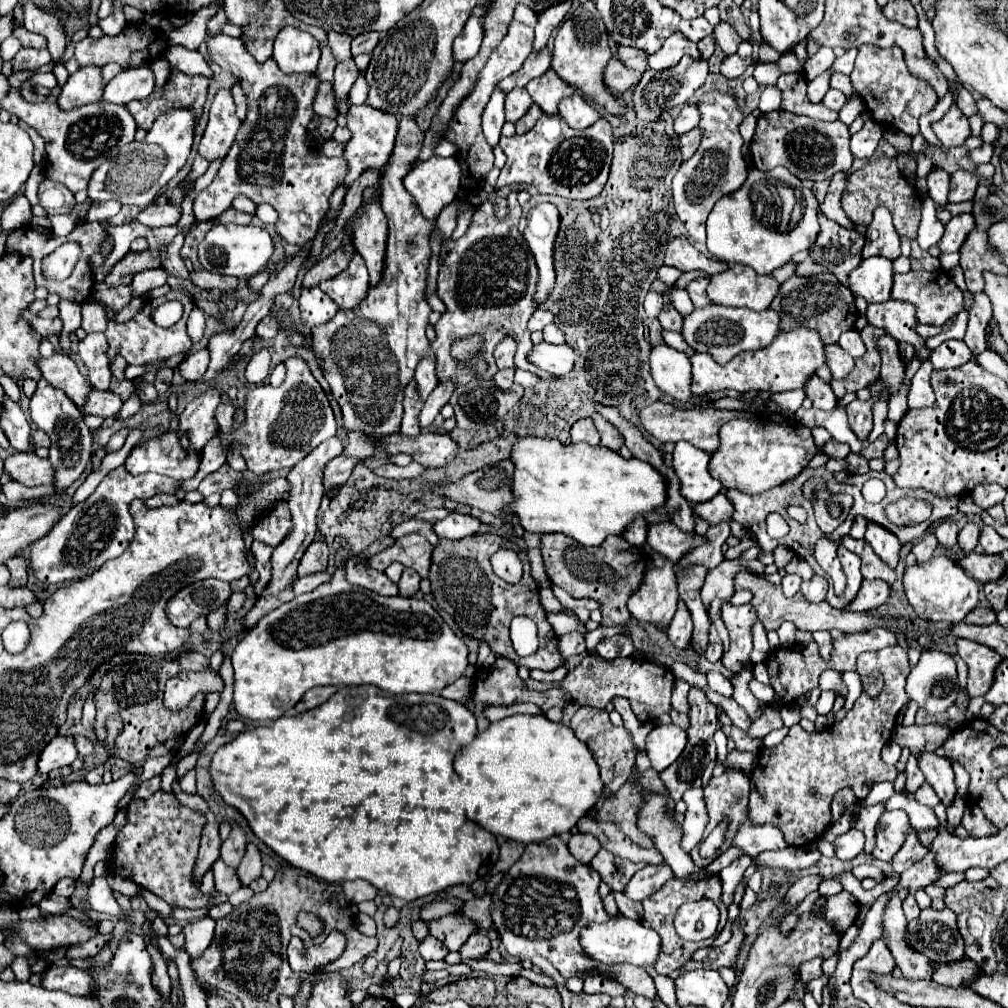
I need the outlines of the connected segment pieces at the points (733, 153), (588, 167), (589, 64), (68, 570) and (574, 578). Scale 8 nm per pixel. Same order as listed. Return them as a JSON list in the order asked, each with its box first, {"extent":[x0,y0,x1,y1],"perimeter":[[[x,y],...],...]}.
[{"extent":[673,93,747,243],"perimeter":[[[707,93],[699,101],[703,139],[697,153],[681,165],[677,175],[673,177],[673,203],[679,219],[687,227],[689,235],[705,243],[707,231],[705,221],[713,209],[713,205],[727,193],[737,191],[747,179],[747,163],[741,155],[743,139],[739,135],[739,123],[743,121],[743,113],[737,107],[737,101],[731,93]]]},{"extent":[497,115,613,199],"perimeter":[[[543,115],[527,135],[501,137],[499,147],[507,155],[497,187],[509,183],[535,185],[539,193],[553,193],[569,199],[591,199],[599,195],[607,183],[613,157],[613,129],[605,119],[595,125],[575,131],[559,115]]]},{"extent":[551,1,623,115],"perimeter":[[[587,1],[579,5],[561,25],[559,33],[555,37],[555,51],[553,51],[553,61],[551,67],[555,69],[561,79],[567,83],[573,83],[573,87],[581,89],[587,97],[591,97],[597,105],[605,105],[605,109],[613,115],[623,113],[623,101],[611,95],[603,83],[603,69],[607,61],[611,59],[611,49],[609,49],[609,35],[605,29],[605,23],[595,7],[593,1]]]},{"extent":[31,465,173,585],"perimeter":[[[123,465],[113,469],[91,497],[73,505],[69,513],[63,515],[63,521],[55,525],[55,531],[51,531],[47,539],[31,545],[31,569],[37,581],[45,585],[77,581],[97,571],[105,561],[119,557],[135,535],[129,503],[133,499],[149,499],[157,493],[169,493],[169,481],[173,479],[159,473],[131,475]]]},{"extent":[541,533,651,659],"perimeter":[[[563,533],[543,535],[541,553],[543,553],[543,563],[545,563],[545,573],[551,579],[551,583],[559,585],[575,599],[587,597],[587,599],[599,601],[601,605],[599,609],[603,615],[601,625],[619,627],[619,633],[615,637],[605,637],[597,643],[595,647],[597,653],[605,659],[631,657],[635,649],[633,649],[631,633],[629,633],[631,613],[627,611],[627,599],[631,597],[631,591],[637,591],[641,587],[651,557],[639,547],[631,547],[623,537],[617,537],[617,535],[607,537],[599,547],[583,547],[575,543],[575,539]]]}]

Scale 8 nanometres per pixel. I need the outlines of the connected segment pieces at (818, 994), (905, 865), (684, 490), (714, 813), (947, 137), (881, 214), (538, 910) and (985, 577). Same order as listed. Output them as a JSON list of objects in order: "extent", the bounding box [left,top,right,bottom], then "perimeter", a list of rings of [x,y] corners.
[{"extent":[807,975,828,1005],"perimeter":[[[823,975],[823,977],[814,979],[807,984],[809,991],[811,992],[818,1005],[822,1004],[822,991],[825,985],[827,985],[828,979],[828,976]]]},{"extent":[893,833,929,873],"perimeter":[[[909,833],[905,845],[899,849],[899,853],[897,853],[895,859],[893,859],[893,869],[895,869],[897,873],[907,871],[907,869],[913,867],[919,859],[923,859],[923,857],[927,855],[927,851],[929,851],[929,849],[919,841],[917,833]]]},{"extent":[673,441,721,503],"perimeter":[[[687,441],[675,443],[673,467],[681,479],[681,495],[691,503],[713,499],[721,491],[721,483],[709,473],[711,453],[693,447]]]},{"extent":[703,771,749,851],"perimeter":[[[725,771],[721,777],[713,777],[709,785],[703,787],[705,803],[709,806],[709,823],[705,827],[703,839],[715,829],[715,825],[723,817],[729,817],[731,827],[726,836],[727,848],[722,850],[726,851],[732,846],[733,838],[747,819],[749,791],[749,777],[741,771]]]},{"extent":[931,82,971,147],"perimeter":[[[949,82],[949,91],[953,93],[954,103],[951,109],[947,111],[947,115],[935,123],[931,123],[931,129],[935,131],[937,139],[943,143],[943,147],[953,147],[953,145],[963,145],[965,139],[971,135],[971,129],[969,129],[969,121],[967,117],[957,109],[957,95],[958,91]]]},{"extent":[863,207,901,261],"perimeter":[[[879,207],[873,213],[871,225],[867,227],[863,257],[873,257],[873,255],[881,255],[891,261],[895,261],[901,255],[899,233],[893,227],[893,219],[887,207]]]},{"extent":[493,837,656,1001],"perimeter":[[[561,837],[545,839],[541,843],[525,845],[521,859],[505,873],[505,881],[497,885],[493,893],[493,925],[511,957],[533,959],[535,955],[547,957],[553,967],[565,977],[581,977],[599,973],[601,977],[619,979],[627,989],[655,1001],[656,988],[653,979],[635,965],[617,963],[605,965],[591,959],[579,943],[581,929],[589,923],[607,923],[613,917],[605,911],[599,897],[601,877],[591,865],[579,863],[561,841]]]},{"extent":[957,551,1005,583],"perimeter":[[[975,551],[959,557],[957,565],[965,569],[979,583],[995,581],[1005,571],[1005,561],[999,559],[999,555],[987,555],[987,553],[975,553]]]}]

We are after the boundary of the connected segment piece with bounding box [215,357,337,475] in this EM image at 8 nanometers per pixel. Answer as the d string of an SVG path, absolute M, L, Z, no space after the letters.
M289 357L285 365L287 365L287 377L279 387L265 385L265 389L269 389L267 393L261 393L261 387L247 393L247 401L243 405L247 413L247 423L239 431L235 433L231 431L235 411L231 403L221 403L219 409L215 411L223 443L227 447L243 445L241 453L247 461L247 469L257 475L275 469L291 469L323 441L337 435L337 423L329 399L321 389L321 385L317 383L317 379L313 377L307 361L301 357Z

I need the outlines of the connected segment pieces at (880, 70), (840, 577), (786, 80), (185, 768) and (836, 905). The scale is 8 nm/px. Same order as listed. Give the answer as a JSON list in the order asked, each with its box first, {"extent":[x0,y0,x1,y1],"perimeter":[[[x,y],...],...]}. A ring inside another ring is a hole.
[{"extent":[851,45,939,135],"perimeter":[[[871,45],[859,47],[855,69],[851,73],[851,83],[855,91],[859,91],[859,95],[863,97],[865,105],[867,101],[871,101],[871,95],[873,95],[873,99],[877,99],[881,105],[881,113],[891,117],[889,119],[891,127],[901,129],[909,135],[919,133],[919,117],[929,113],[939,101],[937,93],[925,81],[915,79],[909,73],[903,61],[903,51],[899,47],[891,47],[891,49],[881,49],[881,47],[871,47]]]},{"extent":[815,537,845,595],"perimeter":[[[823,537],[817,541],[815,545],[815,559],[817,563],[821,565],[821,569],[833,579],[833,585],[835,585],[835,593],[837,595],[843,595],[845,591],[845,575],[843,575],[843,569],[841,569],[841,563],[837,559],[838,544],[829,539],[829,537]]]},{"extent":[777,73,837,121],"perimeter":[[[801,73],[781,75],[779,81],[777,81],[777,87],[783,93],[783,101],[781,101],[783,111],[807,115],[807,117],[813,117],[813,119],[819,119],[819,121],[837,119],[835,111],[829,111],[825,105],[815,105],[807,99],[807,95],[805,95],[807,79]]]},{"extent":[177,747,201,781],"perimeter":[[[199,747],[197,751],[194,751],[190,755],[186,756],[186,758],[180,760],[180,762],[177,764],[177,781],[179,781],[180,778],[184,776],[189,770],[195,768],[197,759],[199,757],[199,751],[201,751],[201,747]]]},{"extent":[819,891,859,935],"perimeter":[[[841,891],[837,895],[831,895],[827,897],[823,909],[819,911],[819,915],[839,933],[843,935],[857,919],[859,915],[859,901],[847,893],[847,891]]]}]

